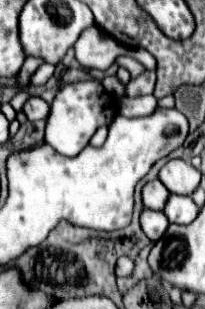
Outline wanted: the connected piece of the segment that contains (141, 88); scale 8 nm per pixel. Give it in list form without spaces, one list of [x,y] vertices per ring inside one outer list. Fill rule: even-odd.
[[[146,71],[136,79],[130,79],[126,85],[126,97],[142,97],[142,95],[152,95],[156,85],[156,73]]]

